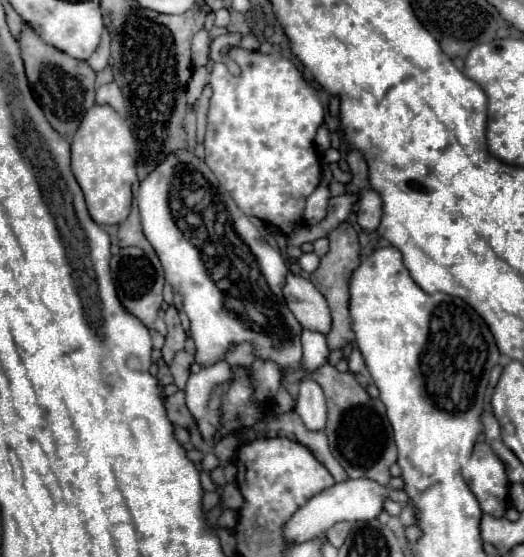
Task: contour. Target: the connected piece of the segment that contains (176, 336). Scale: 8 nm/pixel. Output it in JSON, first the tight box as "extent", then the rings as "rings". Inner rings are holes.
{"extent":[162,305,184,365],"rings":[[[170,305],[166,309],[166,315],[164,315],[164,321],[168,325],[168,333],[166,333],[166,343],[162,347],[162,361],[166,365],[172,365],[172,359],[178,351],[182,351],[184,347],[184,329],[182,329],[182,323],[180,323],[180,317],[178,317],[178,311],[174,305]]]}

